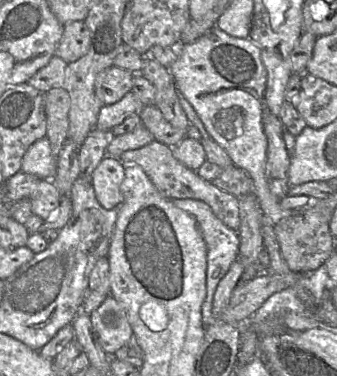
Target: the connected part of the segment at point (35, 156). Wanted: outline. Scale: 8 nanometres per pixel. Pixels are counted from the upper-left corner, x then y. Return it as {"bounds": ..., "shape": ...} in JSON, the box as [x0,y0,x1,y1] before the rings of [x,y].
{"bounds":[21,136,57,180],"shape":[[[46,136],[27,149],[22,158],[21,170],[41,179],[53,180],[57,172],[57,158],[53,156]]]}

